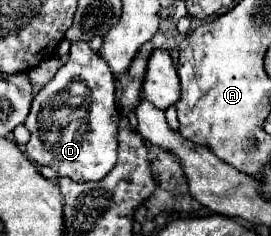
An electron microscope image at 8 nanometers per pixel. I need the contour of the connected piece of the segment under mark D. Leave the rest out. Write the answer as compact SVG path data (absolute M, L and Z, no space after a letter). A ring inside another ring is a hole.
M83 40L71 42L69 60L65 62L65 66L61 66L57 70L57 74L53 76L53 80L49 84L45 84L45 88L41 88L33 98L31 112L25 120L25 126L31 132L31 140L27 142L27 156L31 162L41 164L41 166L51 166L57 170L57 176L69 176L75 182L101 180L101 176L105 176L117 164L119 120L121 120L121 116L119 116L119 110L115 104L115 78L113 78L109 64L105 64L105 60L101 60L101 56L95 50L91 50L88 42ZM71 82L83 82L89 88L87 96L73 98L71 94L65 94L63 90Z

